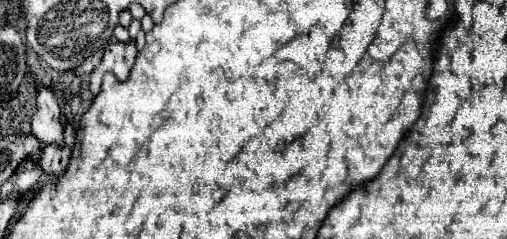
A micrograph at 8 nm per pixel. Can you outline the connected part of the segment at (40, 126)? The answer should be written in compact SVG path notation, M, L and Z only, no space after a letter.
M36 84L38 90L38 110L32 116L32 134L40 140L40 144L56 144L64 146L64 124L62 124L62 112L56 102L54 92L48 86Z

